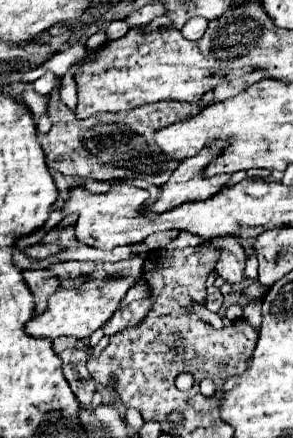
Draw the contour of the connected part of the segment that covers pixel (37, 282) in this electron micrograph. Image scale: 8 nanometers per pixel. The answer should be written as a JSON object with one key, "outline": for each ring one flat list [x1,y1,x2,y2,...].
{"outline":[[22,271,22,277,26,279,26,285,36,301,36,315,40,315,46,309,46,299,58,289,58,279,50,271]]}

